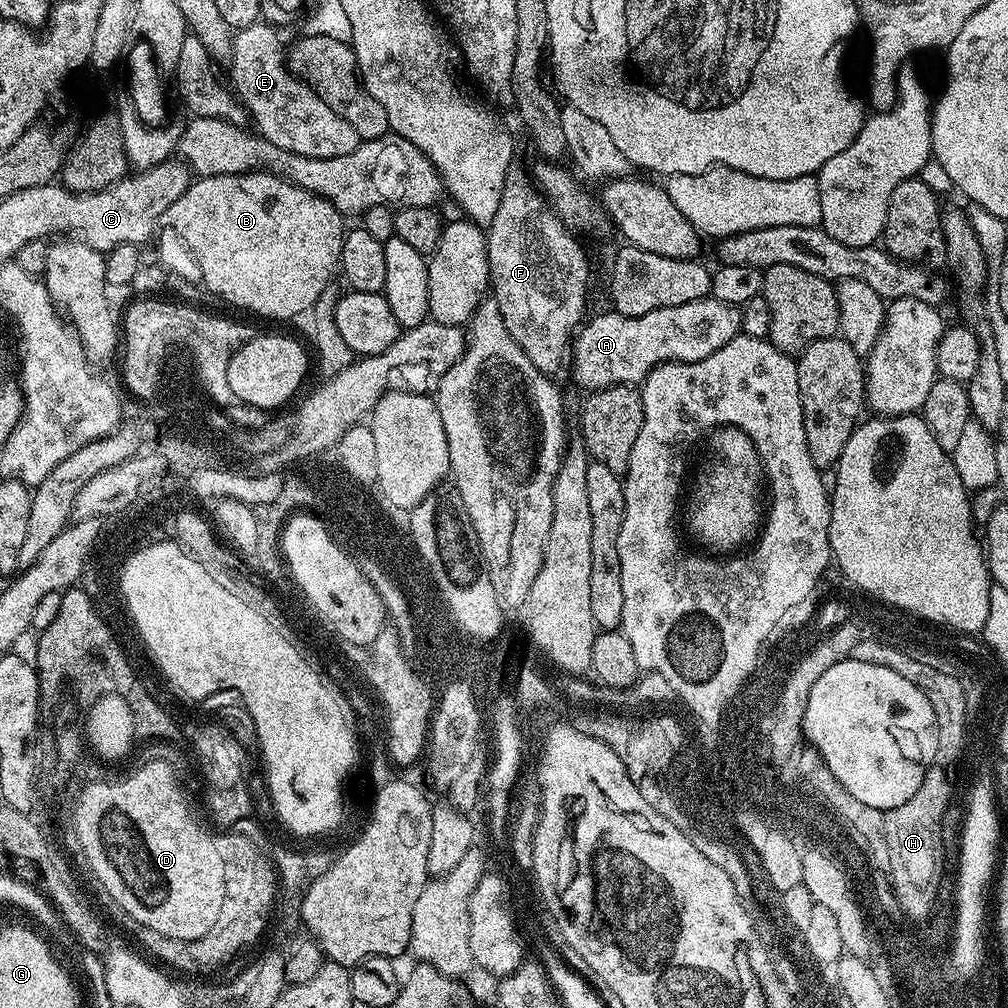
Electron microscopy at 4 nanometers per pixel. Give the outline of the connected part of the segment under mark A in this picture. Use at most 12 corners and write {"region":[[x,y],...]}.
{"region":[[710,294],[575,333],[584,390],[639,385],[659,364],[710,358],[742,332]]}

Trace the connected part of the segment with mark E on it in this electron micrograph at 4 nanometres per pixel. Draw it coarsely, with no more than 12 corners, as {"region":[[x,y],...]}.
{"region":[[273,25],[239,29],[230,84],[255,131],[310,158],[362,142],[288,69]]}

